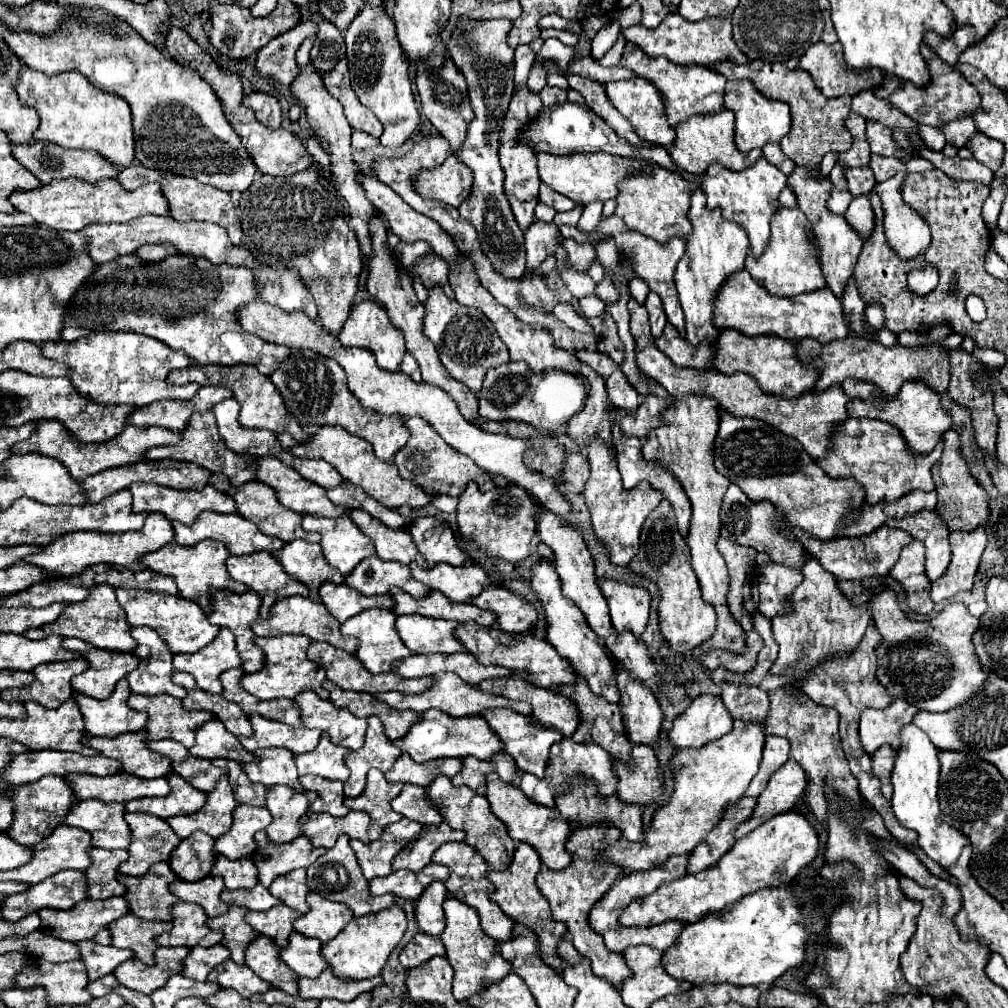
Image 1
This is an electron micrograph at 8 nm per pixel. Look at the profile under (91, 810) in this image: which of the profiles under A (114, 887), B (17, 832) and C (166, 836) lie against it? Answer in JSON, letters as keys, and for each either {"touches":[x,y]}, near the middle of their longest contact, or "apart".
{"A":{"touches":[108,849]},"B":{"touches":[68,809]},"C":{"touches":[128,829]}}

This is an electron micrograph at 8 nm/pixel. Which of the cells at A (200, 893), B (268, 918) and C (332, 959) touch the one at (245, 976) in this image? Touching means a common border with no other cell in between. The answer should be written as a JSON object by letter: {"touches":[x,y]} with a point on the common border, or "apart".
{"A":"apart","B":"apart","C":"apart"}

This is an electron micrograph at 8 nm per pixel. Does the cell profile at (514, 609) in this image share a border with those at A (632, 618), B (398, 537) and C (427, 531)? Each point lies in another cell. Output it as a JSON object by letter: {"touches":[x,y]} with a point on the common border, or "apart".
{"A":"apart","B":"apart","C":"apart"}

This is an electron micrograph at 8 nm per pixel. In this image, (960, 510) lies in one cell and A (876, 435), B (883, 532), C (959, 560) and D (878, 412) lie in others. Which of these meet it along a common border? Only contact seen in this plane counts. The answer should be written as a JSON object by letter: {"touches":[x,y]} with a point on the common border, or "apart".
{"A":{"touches":[933,464]},"B":"apart","C":{"touches":[966,529]},"D":{"touches":[942,433]}}

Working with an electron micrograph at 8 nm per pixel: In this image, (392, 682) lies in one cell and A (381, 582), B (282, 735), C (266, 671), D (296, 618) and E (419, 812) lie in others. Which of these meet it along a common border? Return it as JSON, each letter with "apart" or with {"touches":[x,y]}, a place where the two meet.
{"A":"apart","B":"apart","C":{"touches":[315,661]},"D":{"touches":[332,645]},"E":"apart"}

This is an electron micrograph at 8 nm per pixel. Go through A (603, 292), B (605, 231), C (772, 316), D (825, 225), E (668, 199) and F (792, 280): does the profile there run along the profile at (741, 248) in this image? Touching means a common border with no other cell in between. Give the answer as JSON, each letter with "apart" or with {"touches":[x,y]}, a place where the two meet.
{"A":"apart","B":{"touches":[676,289]},"C":{"touches":[718,289]},"D":"apart","E":{"touches":[687,212]},"F":{"touches":[744,260]}}

